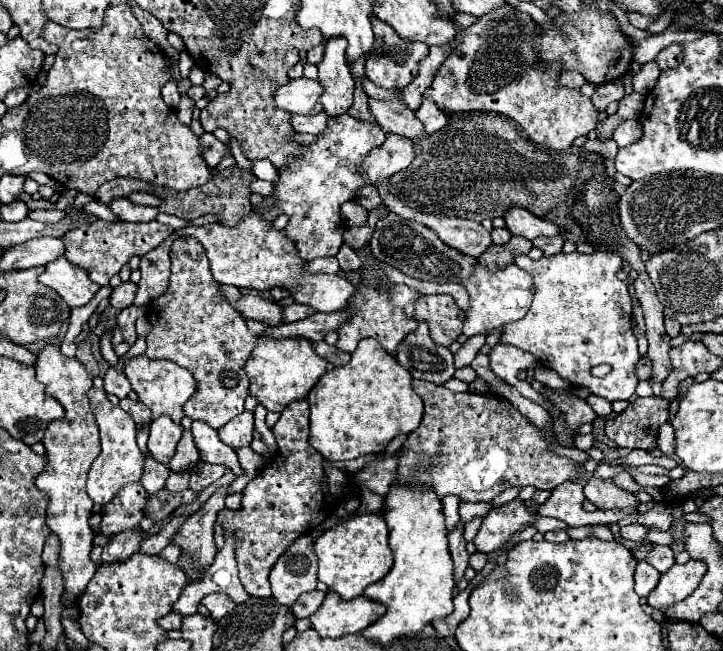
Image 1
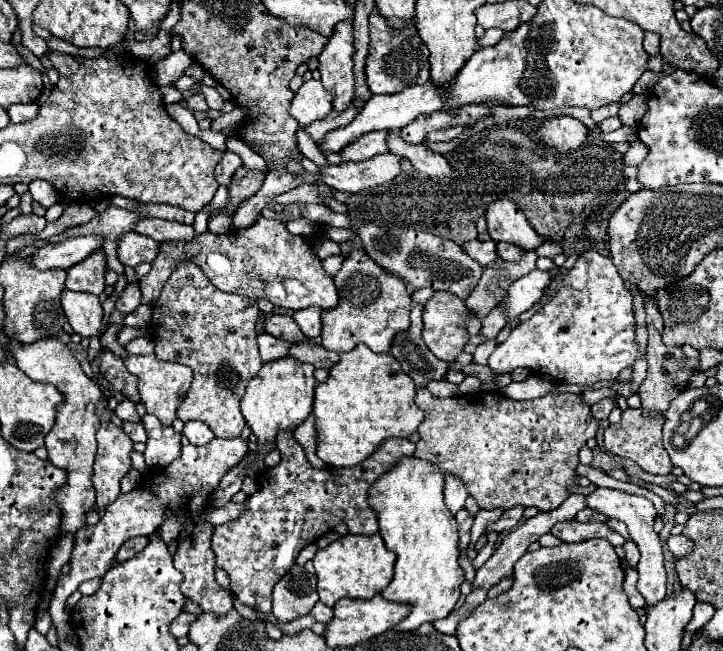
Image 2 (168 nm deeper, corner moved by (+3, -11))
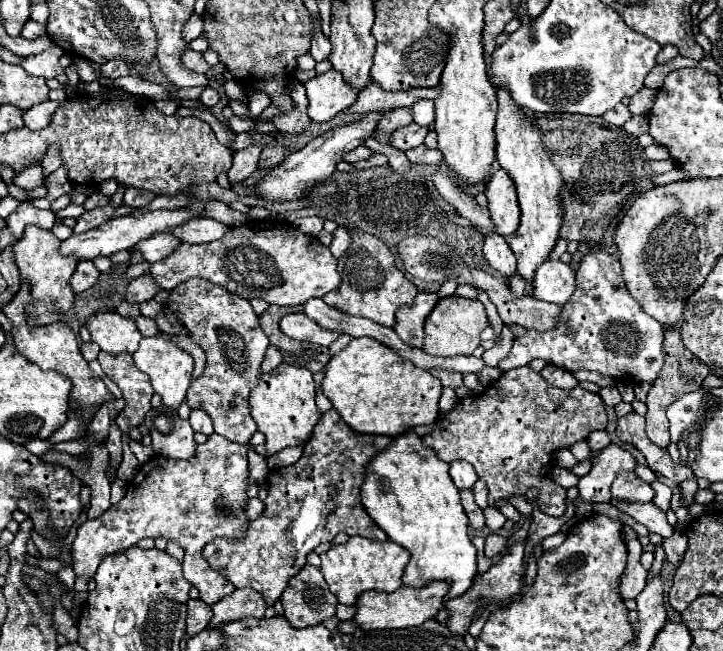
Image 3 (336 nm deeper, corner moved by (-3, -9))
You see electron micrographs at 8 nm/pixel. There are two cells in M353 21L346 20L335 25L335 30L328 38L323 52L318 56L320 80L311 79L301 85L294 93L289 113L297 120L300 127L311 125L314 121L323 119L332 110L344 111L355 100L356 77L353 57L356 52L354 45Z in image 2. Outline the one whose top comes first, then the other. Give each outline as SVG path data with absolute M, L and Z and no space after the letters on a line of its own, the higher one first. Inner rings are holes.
M353 21L337 23L323 52L318 56L320 81L335 95L334 111L344 111L355 100L354 43Z
M311 79L301 85L294 93L289 113L297 120L300 127L311 125L323 119L333 108L335 95L323 86L320 80Z

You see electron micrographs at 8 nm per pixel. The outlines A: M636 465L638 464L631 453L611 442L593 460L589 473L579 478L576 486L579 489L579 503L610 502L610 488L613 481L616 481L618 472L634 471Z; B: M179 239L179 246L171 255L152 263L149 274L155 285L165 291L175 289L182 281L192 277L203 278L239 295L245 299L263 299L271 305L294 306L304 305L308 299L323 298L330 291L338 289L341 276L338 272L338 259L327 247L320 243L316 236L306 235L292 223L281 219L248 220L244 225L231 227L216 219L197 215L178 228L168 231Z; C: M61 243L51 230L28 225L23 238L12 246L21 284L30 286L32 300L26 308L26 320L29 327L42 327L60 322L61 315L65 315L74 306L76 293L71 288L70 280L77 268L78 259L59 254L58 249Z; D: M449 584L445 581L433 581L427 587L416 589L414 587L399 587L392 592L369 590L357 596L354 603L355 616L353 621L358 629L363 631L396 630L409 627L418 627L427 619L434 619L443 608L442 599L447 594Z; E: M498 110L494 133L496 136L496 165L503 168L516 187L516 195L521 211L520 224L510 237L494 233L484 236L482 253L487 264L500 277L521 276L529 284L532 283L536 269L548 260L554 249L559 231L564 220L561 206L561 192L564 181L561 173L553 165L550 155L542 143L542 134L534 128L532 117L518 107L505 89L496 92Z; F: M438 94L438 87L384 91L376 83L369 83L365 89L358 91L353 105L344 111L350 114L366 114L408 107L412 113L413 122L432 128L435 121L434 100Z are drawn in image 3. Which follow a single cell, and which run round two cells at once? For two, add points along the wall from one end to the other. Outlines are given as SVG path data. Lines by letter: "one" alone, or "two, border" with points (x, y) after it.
A: one
B: two, border (229, 228), (222, 236), (210, 242), (180, 242)
C: one
D: one
E: two, border (505, 238), (504, 240), (515, 258), (516, 274)
F: two, border (433, 100), (428, 97), (422, 97), (407, 106)

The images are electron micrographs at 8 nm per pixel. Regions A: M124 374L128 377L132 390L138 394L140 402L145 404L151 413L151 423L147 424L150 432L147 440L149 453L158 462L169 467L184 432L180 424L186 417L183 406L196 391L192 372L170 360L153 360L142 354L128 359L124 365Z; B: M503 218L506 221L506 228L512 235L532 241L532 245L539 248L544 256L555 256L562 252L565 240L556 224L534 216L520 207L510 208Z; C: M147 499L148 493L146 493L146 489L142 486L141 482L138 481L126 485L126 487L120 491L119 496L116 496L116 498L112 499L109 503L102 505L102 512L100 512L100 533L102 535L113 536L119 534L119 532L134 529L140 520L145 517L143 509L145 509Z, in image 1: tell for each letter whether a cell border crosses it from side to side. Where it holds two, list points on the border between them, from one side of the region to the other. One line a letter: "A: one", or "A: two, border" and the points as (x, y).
A: two, border (151, 421), (155, 417), (167, 415), (179, 424)
B: two, border (560, 235), (536, 237), (533, 241)
C: one

